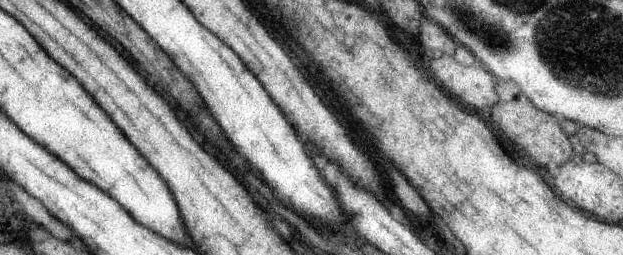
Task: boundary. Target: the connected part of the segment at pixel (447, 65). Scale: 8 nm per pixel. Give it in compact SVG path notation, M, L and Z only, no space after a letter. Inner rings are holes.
M438 54L431 63L435 81L471 109L483 111L499 101L497 80L481 65L461 65L454 56Z

